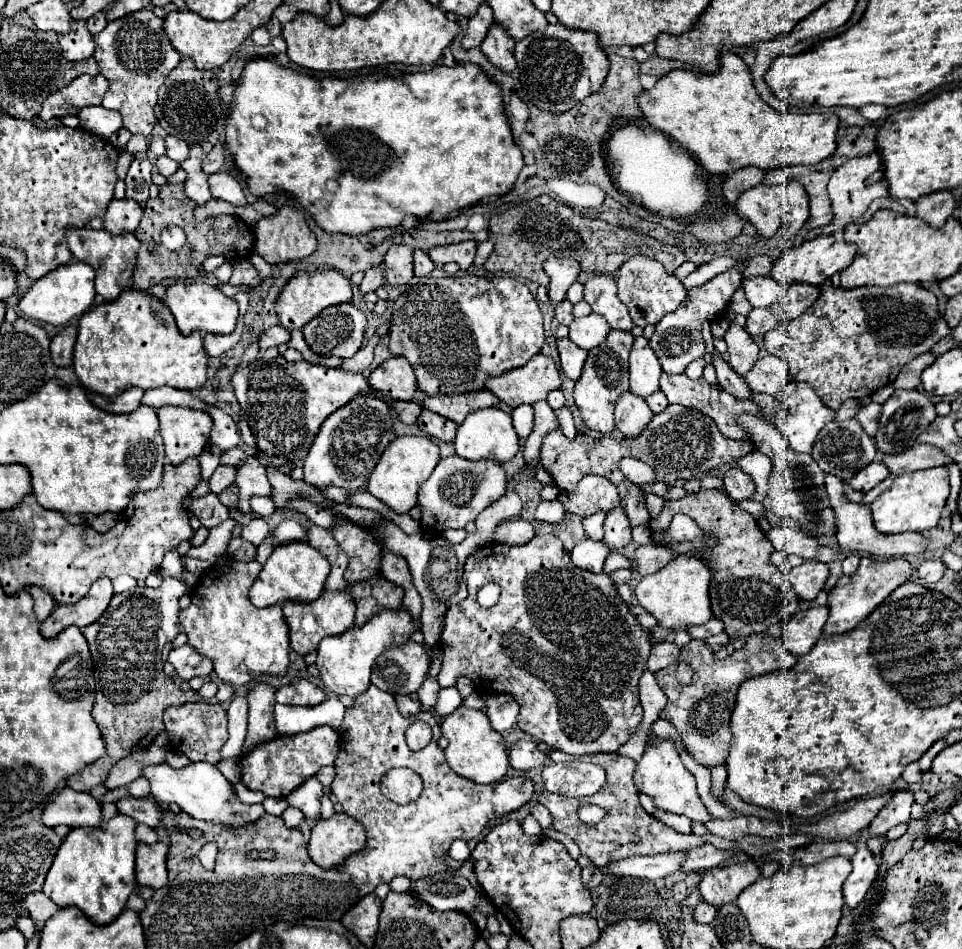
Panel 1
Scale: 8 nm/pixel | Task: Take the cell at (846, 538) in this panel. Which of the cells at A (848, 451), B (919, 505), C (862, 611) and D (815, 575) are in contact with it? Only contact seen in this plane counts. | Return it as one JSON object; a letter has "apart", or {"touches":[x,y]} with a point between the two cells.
{"A":{"touches":[836,476]},"B":{"touches":[888,533]},"C":{"touches":[885,557]},"D":"apart"}

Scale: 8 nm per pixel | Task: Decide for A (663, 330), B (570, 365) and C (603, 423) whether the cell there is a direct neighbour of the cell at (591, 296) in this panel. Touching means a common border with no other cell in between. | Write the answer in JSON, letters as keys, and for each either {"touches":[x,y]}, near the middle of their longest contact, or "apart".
{"A":"apart","B":"apart","C":{"touches":[621,330]}}

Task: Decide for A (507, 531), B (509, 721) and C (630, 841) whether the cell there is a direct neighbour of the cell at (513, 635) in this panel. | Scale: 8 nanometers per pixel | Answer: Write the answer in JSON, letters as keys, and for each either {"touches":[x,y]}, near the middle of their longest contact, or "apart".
{"A":{"touches":[514,544]},"B":{"touches":[515,700]},"C":{"touches":[599,752]}}

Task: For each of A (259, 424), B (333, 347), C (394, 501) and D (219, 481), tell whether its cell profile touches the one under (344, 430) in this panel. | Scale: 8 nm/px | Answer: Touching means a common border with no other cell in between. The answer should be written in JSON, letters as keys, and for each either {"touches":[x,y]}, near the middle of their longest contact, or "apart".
{"A":{"touches":[330,415]},"B":"apart","C":{"touches":[378,460]},"D":"apart"}

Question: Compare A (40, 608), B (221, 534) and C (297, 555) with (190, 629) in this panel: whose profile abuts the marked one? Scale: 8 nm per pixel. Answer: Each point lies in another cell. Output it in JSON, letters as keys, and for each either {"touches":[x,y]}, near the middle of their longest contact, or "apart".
{"A":"apart","B":{"touches":[219,563]},"C":{"touches":[251,601]}}

